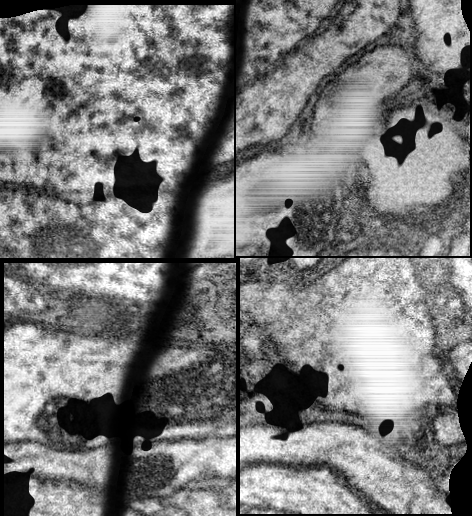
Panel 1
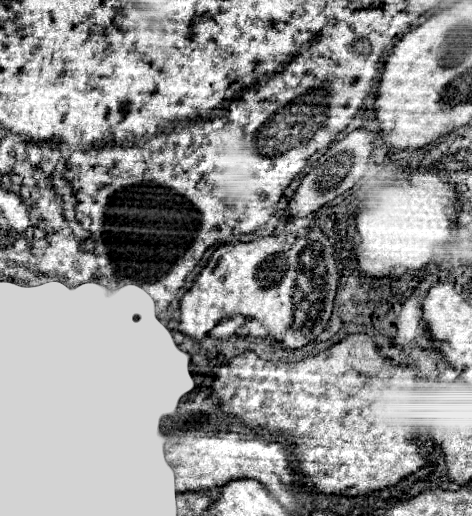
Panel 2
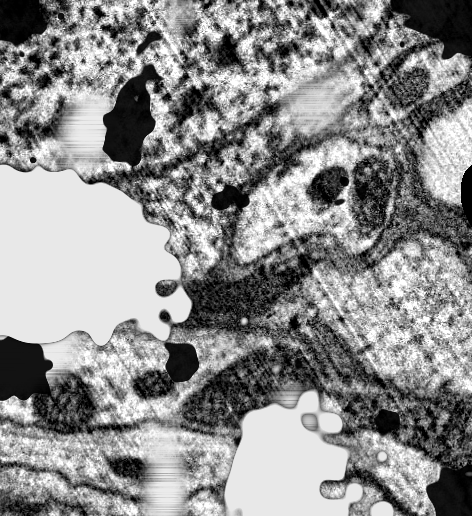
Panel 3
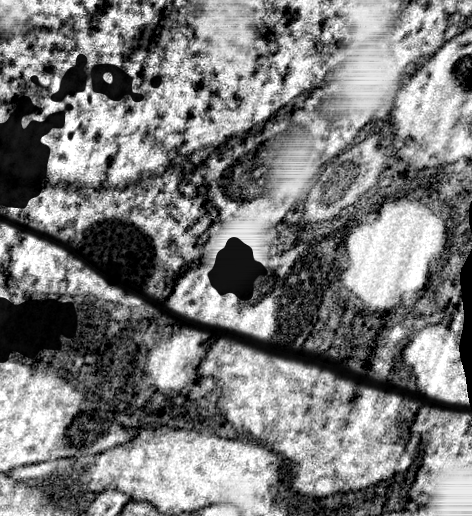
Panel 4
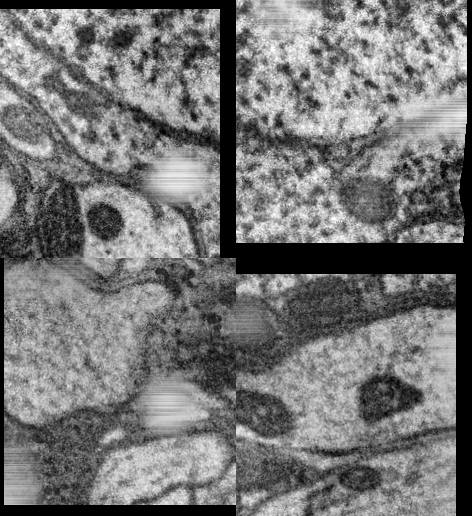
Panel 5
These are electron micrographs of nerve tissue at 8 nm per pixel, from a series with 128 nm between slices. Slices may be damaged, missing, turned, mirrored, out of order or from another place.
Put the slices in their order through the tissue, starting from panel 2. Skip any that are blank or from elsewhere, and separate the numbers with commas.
2, 4, 5, 1, 3

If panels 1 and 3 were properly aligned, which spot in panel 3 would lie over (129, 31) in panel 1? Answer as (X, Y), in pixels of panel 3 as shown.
(139, 16)

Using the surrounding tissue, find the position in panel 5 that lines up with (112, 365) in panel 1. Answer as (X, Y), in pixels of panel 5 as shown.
(329, 344)

